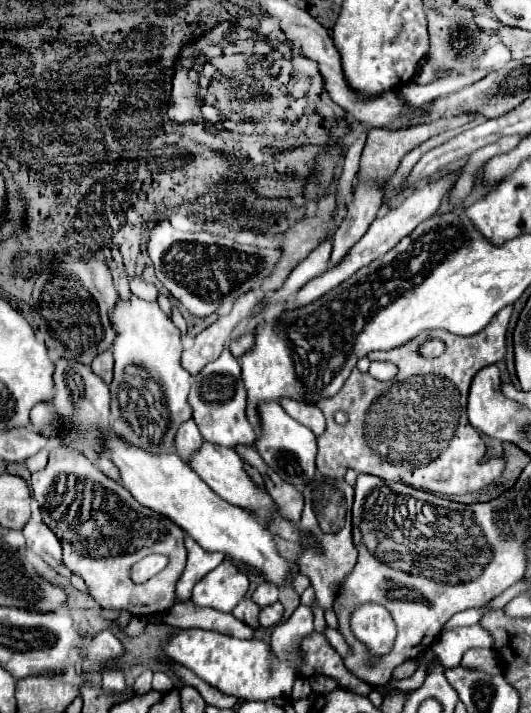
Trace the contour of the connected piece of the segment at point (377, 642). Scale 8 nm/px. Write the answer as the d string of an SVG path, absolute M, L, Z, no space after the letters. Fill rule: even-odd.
M375 603L361 605L351 617L351 629L359 641L363 641L371 655L385 655L393 648L397 634L395 623L387 609Z

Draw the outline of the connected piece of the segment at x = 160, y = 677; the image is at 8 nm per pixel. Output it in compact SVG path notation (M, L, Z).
M155 673L153 675L153 689L157 689L157 691L167 691L167 689L171 689L173 687L173 681L171 681L171 677L167 675L167 673Z

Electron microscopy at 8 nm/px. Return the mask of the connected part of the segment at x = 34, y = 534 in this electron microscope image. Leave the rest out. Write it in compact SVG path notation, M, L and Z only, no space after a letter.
M29 521L29 523L23 527L23 535L25 535L27 545L29 545L49 567L53 567L53 569L55 569L59 575L63 575L63 577L71 577L71 573L65 569L65 565L63 565L61 559L61 543L59 543L59 539L55 537L55 533L53 533L45 523Z

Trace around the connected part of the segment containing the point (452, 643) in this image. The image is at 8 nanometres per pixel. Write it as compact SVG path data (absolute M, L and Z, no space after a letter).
M481 625L443 629L437 641L431 645L431 649L435 649L439 655L443 667L459 665L463 653L473 647L491 647L491 637L485 629L481 629Z

